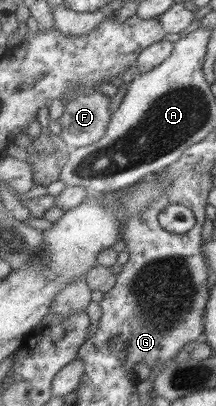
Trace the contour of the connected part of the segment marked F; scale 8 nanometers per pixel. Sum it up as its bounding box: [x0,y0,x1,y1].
[57,93,111,148]

